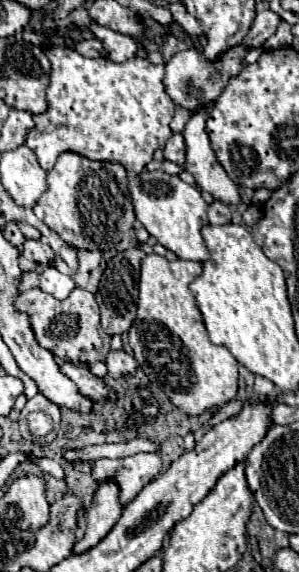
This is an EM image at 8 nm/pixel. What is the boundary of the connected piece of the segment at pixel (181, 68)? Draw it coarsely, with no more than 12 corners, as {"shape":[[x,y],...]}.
{"shape":[[235,45],[205,61],[199,49],[165,63],[175,105],[195,113],[215,103],[243,71],[249,49]]}

